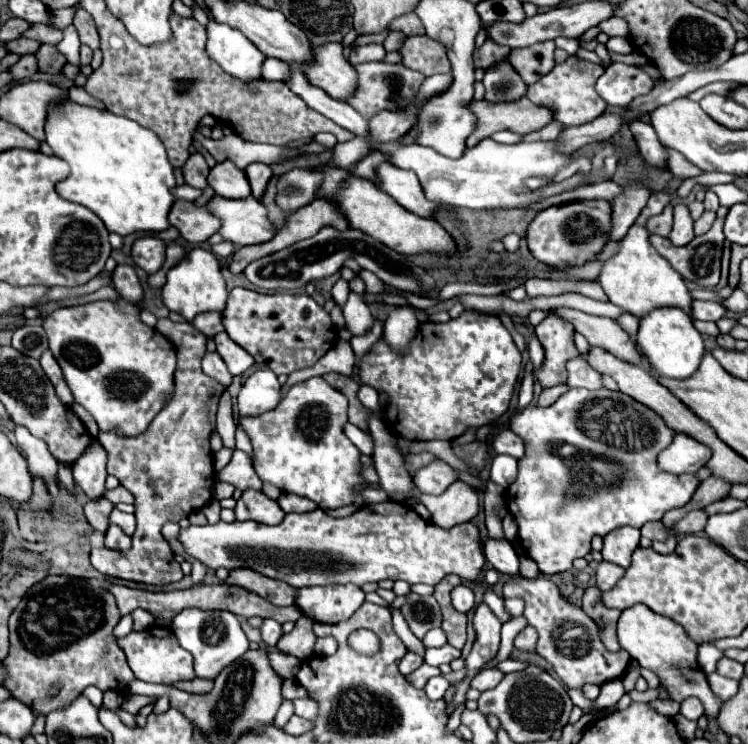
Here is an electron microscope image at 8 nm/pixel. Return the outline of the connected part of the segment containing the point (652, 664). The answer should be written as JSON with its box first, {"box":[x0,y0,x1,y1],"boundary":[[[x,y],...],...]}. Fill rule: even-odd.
{"box":[618,605,722,719],"boundary":[[[634,605],[624,609],[618,619],[618,639],[622,649],[628,651],[632,659],[658,675],[660,685],[668,691],[670,699],[682,703],[688,697],[698,697],[704,705],[706,719],[718,717],[722,701],[712,693],[706,673],[698,669],[698,645],[684,633],[680,625],[652,613],[646,605]]]}

